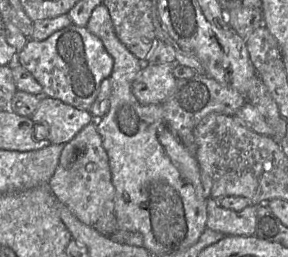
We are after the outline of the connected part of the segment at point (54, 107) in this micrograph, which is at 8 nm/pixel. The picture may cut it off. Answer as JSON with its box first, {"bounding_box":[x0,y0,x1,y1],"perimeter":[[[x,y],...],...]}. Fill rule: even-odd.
{"bounding_box":[30,95,94,145],"perimeter":[[[44,95],[40,97],[39,105],[30,118],[34,123],[42,123],[48,128],[48,140],[53,145],[68,143],[81,129],[94,121],[87,110],[77,109]]]}

